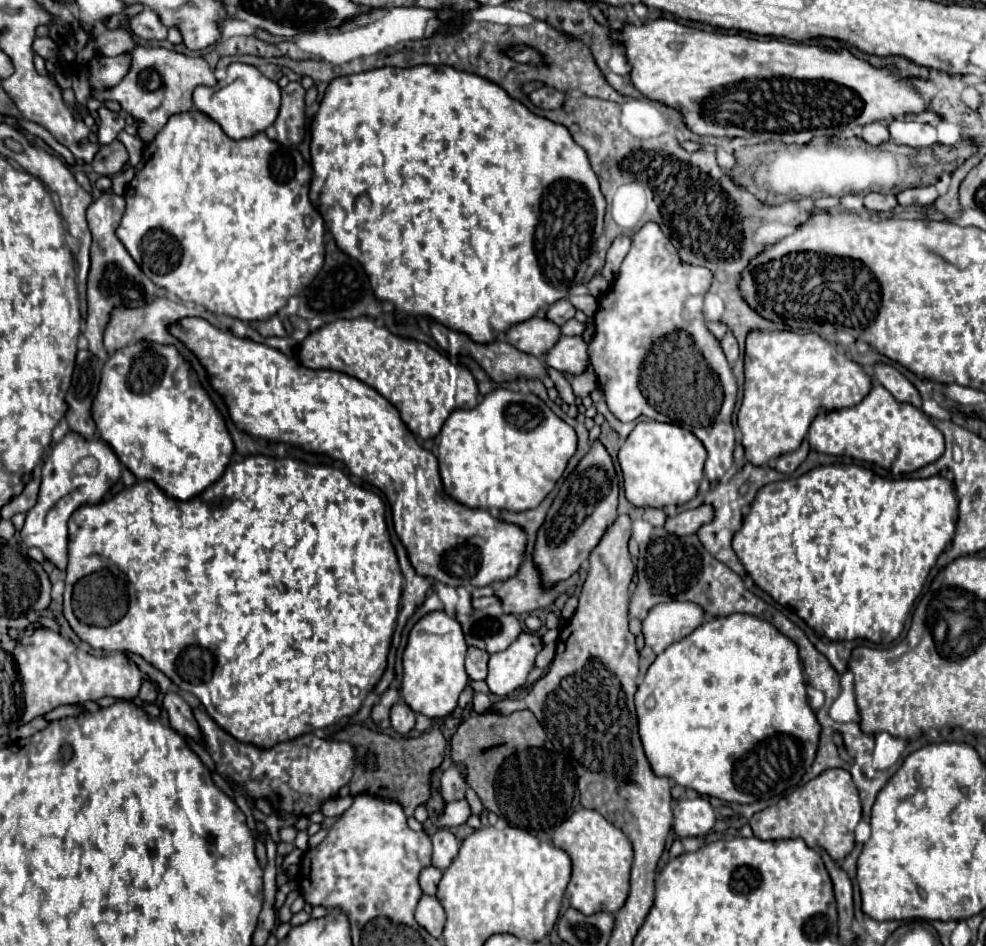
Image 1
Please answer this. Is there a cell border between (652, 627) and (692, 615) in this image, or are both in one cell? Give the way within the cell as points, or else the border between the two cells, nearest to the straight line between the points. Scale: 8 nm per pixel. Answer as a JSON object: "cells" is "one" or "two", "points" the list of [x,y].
{"cells":"one","points":[[673,615]]}

